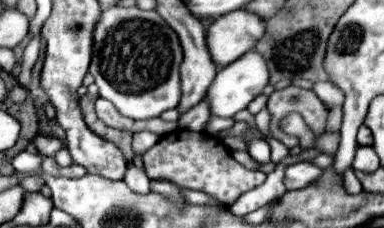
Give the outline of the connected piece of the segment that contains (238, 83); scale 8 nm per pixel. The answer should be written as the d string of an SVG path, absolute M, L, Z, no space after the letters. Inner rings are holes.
M257 51L245 53L241 59L233 61L231 65L225 65L217 71L215 81L211 83L207 97L211 103L211 113L217 117L233 117L237 111L245 109L257 95L263 93L263 89L269 83L269 67L265 67L263 55L257 55Z

